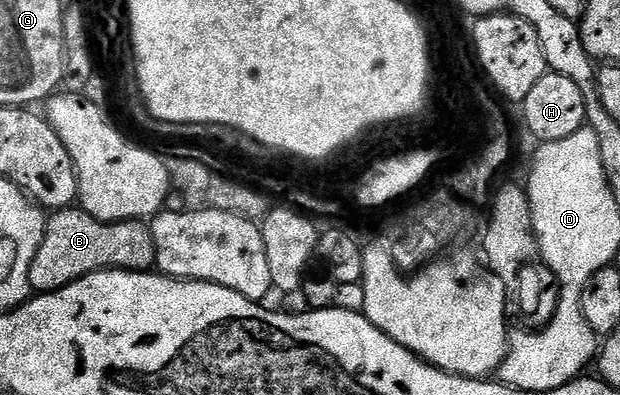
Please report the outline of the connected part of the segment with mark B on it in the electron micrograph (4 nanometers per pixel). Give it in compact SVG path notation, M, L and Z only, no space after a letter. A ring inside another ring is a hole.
M71 206L55 211L47 219L46 233L40 242L40 250L30 267L30 286L35 293L55 292L81 276L99 272L105 268L123 268L129 272L148 272L155 267L156 246L152 242L149 227L141 220L123 220L120 224L106 224L92 218L81 207Z

